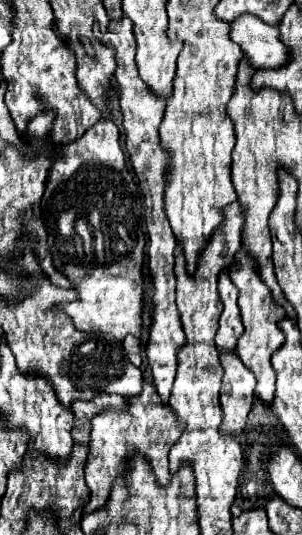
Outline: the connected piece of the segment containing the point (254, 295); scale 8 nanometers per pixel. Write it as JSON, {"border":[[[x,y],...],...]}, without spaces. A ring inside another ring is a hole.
{"border":[[[244,248],[238,250],[236,254],[236,266],[230,270],[230,278],[232,282],[238,286],[240,290],[240,298],[238,298],[238,308],[242,314],[242,322],[244,322],[244,334],[240,336],[238,344],[236,344],[236,354],[238,358],[246,364],[246,368],[250,368],[250,372],[254,372],[256,376],[256,396],[262,404],[270,406],[274,400],[274,382],[276,382],[276,374],[270,366],[270,356],[284,344],[284,334],[278,328],[278,322],[286,316],[284,310],[272,300],[270,290],[264,286],[264,282],[258,278],[254,264],[250,262],[250,256],[246,254]]]}

